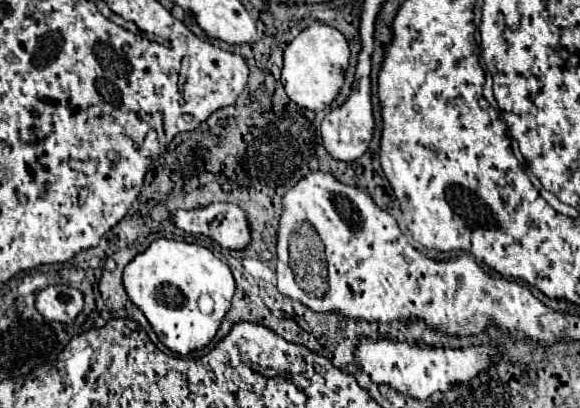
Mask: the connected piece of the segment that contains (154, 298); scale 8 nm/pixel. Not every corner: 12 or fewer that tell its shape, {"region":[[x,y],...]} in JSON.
{"region":[[157,239],[129,299],[179,355],[213,341],[235,295],[209,249]]}

